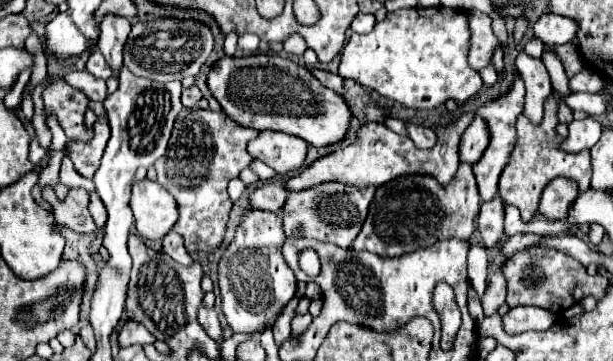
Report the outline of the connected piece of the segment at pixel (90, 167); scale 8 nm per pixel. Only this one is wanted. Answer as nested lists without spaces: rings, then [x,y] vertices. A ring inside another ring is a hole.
[[[97,117],[97,123],[93,127],[93,139],[87,143],[75,143],[67,149],[67,155],[75,163],[75,169],[79,175],[91,179],[97,171],[97,165],[101,161],[101,153],[105,151],[105,145],[109,141],[109,121],[107,117]]]

